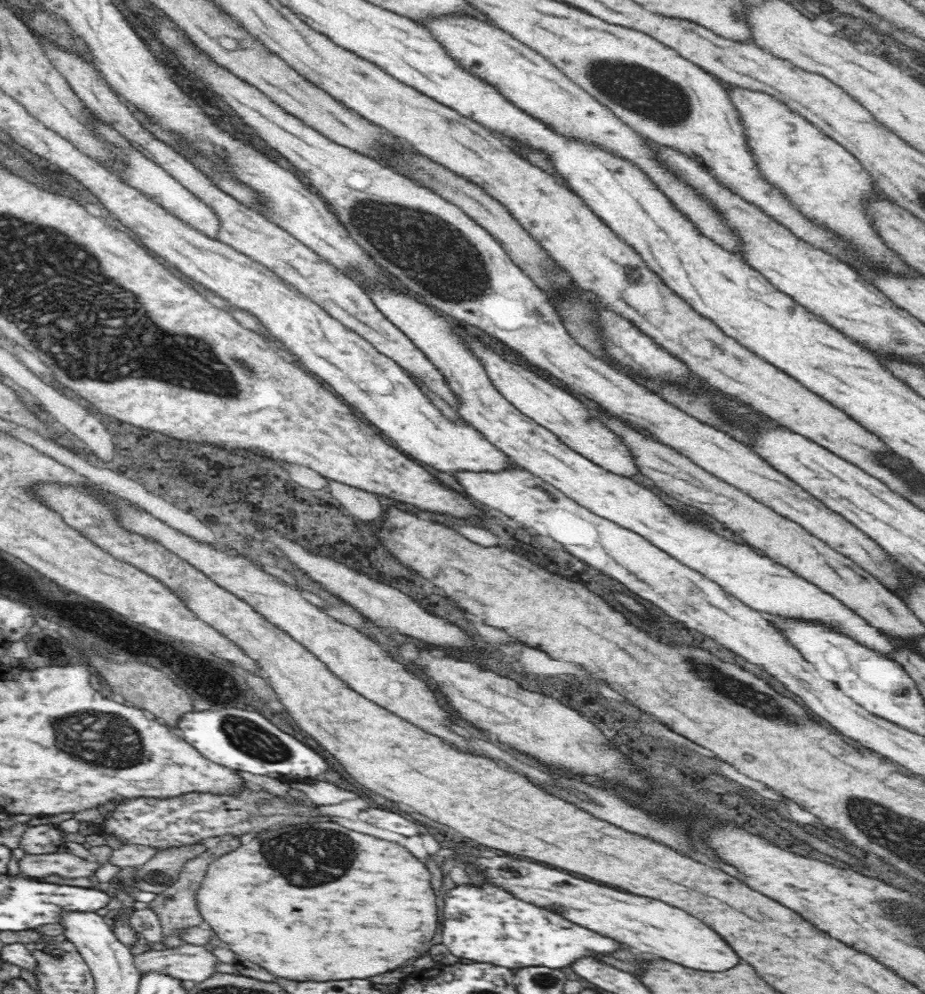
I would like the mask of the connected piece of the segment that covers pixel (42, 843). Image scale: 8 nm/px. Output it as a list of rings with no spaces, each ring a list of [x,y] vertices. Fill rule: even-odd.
[[[52,825],[29,826],[24,830],[19,847],[25,854],[52,854],[62,849],[60,829]]]

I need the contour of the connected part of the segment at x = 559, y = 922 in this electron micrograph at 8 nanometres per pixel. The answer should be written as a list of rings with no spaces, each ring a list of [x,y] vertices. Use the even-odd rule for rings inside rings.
[[[460,884],[456,888],[452,888],[450,892],[446,892],[444,896],[444,934],[442,934],[442,944],[452,952],[452,955],[459,959],[468,959],[474,962],[490,963],[496,966],[503,966],[509,969],[521,969],[524,967],[546,967],[548,968],[564,968],[564,966],[570,966],[574,964],[576,960],[580,958],[598,958],[598,956],[610,956],[614,950],[618,950],[620,944],[614,944],[614,940],[606,940],[604,936],[598,936],[596,932],[590,932],[584,927],[580,927],[577,924],[568,922],[568,919],[562,920],[562,916],[554,916],[554,912],[542,911],[538,907],[532,904],[523,903],[523,900],[516,900],[516,898],[508,895],[507,892],[500,891],[496,887],[485,884],[482,886],[473,886],[472,884]]]

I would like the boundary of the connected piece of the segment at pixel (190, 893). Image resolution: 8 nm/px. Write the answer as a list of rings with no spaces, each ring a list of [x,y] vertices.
[[[221,840],[211,849],[206,849],[202,854],[187,860],[180,872],[178,881],[169,883],[169,887],[150,902],[148,908],[158,916],[159,923],[162,926],[162,940],[160,940],[160,943],[166,945],[168,949],[178,948],[184,944],[181,936],[182,929],[204,924],[197,908],[197,891],[200,889],[202,880],[205,879],[207,868],[215,858],[240,848],[240,844],[240,840]]]

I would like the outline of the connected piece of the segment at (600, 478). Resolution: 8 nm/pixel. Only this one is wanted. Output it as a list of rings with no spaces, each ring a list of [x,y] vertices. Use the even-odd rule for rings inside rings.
[[[388,288],[368,290],[367,298],[378,307],[383,318],[390,320],[402,331],[402,334],[430,359],[439,374],[442,374],[447,388],[458,399],[456,410],[460,418],[467,421],[503,454],[508,455],[517,467],[526,469],[555,486],[595,515],[614,521],[622,528],[630,529],[631,532],[646,538],[682,564],[718,583],[726,592],[750,608],[778,616],[796,616],[820,622],[836,632],[850,636],[866,648],[876,649],[892,657],[891,652],[895,644],[834,596],[768,556],[754,552],[754,549],[746,544],[738,544],[716,534],[714,530],[686,520],[684,516],[674,512],[672,506],[664,504],[664,498],[651,487],[638,479],[629,479],[599,467],[564,444],[553,432],[519,412],[498,392],[482,363],[461,340],[460,333],[454,327],[455,322],[447,316],[432,307],[428,308],[424,302],[420,304],[410,296],[402,292],[390,292]]]

